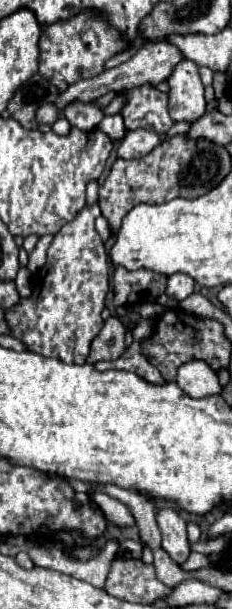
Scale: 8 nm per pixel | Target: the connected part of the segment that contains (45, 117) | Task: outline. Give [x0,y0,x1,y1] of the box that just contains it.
[37,103,59,125]

